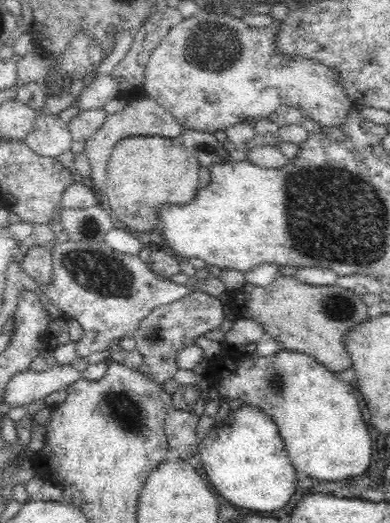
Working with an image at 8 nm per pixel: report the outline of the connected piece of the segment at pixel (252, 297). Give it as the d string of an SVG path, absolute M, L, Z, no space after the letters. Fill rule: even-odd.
M280 274L266 287L245 283L233 291L231 300L240 316L261 324L265 334L270 335L283 349L307 354L330 372L339 373L352 368L344 334L369 318L368 306L353 289L337 284L312 286L292 275Z

